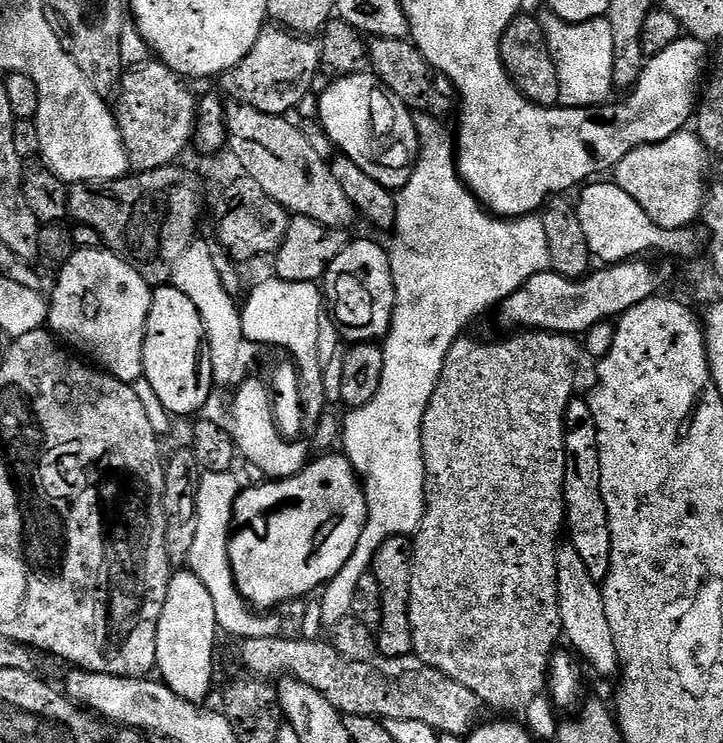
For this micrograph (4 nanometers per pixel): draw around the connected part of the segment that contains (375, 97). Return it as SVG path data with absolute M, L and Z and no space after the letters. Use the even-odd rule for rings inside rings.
M371 71L342 76L329 84L320 96L320 124L333 146L362 166L374 182L393 190L404 188L420 154L413 113Z

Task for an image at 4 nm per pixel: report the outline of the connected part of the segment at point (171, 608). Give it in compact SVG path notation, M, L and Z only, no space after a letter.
M176 570L166 590L166 606L162 606L162 618L158 618L158 646L156 667L159 679L178 698L189 704L199 705L212 688L212 659L216 656L216 615L214 601L191 570Z

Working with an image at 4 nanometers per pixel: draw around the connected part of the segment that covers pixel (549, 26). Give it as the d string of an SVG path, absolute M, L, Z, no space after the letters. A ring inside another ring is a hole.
M551 14L545 17L542 23L548 49L558 70L560 104L566 108L595 108L603 105L611 97L608 95L614 92L611 76L614 71L614 45L607 19L567 24Z

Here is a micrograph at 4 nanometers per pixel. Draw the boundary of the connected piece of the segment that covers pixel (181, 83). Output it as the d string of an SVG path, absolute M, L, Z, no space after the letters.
M155 58L133 68L131 65L121 76L120 87L114 96L114 115L133 173L175 165L184 147L193 143L198 96L188 89L188 84L185 77Z

